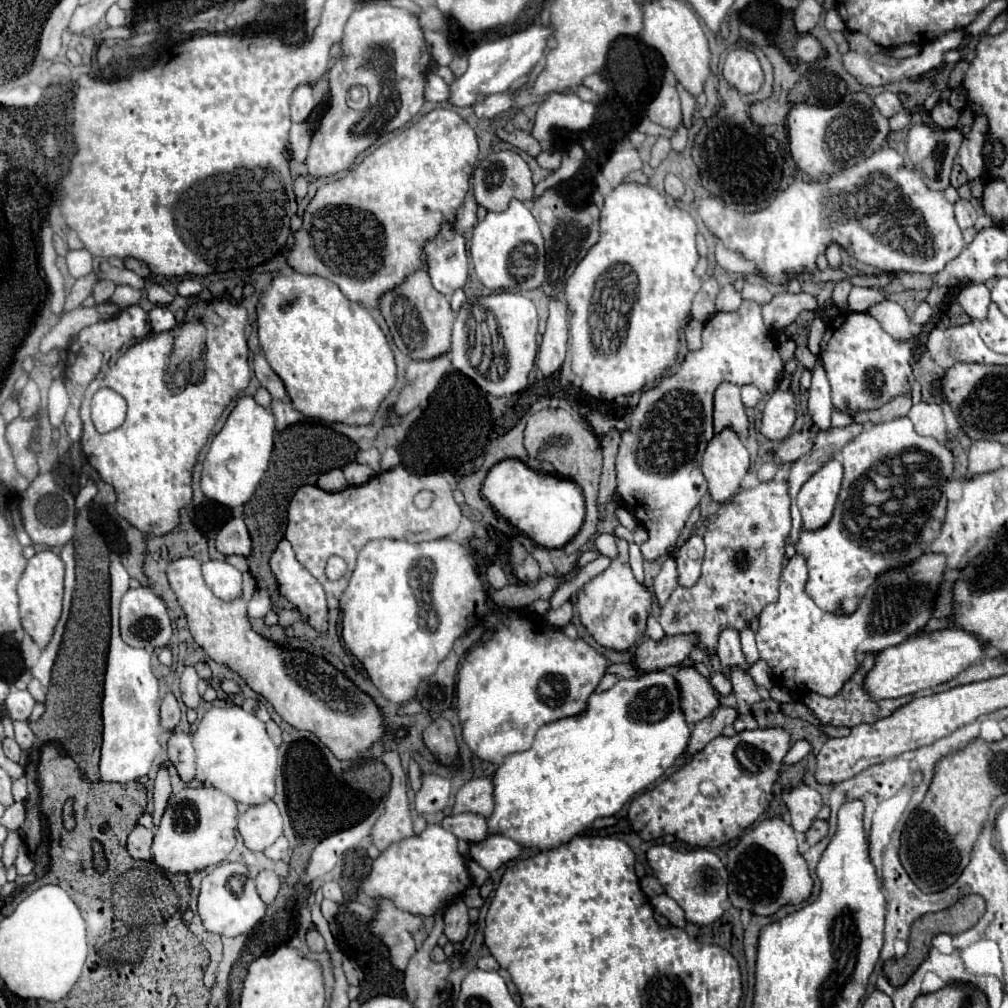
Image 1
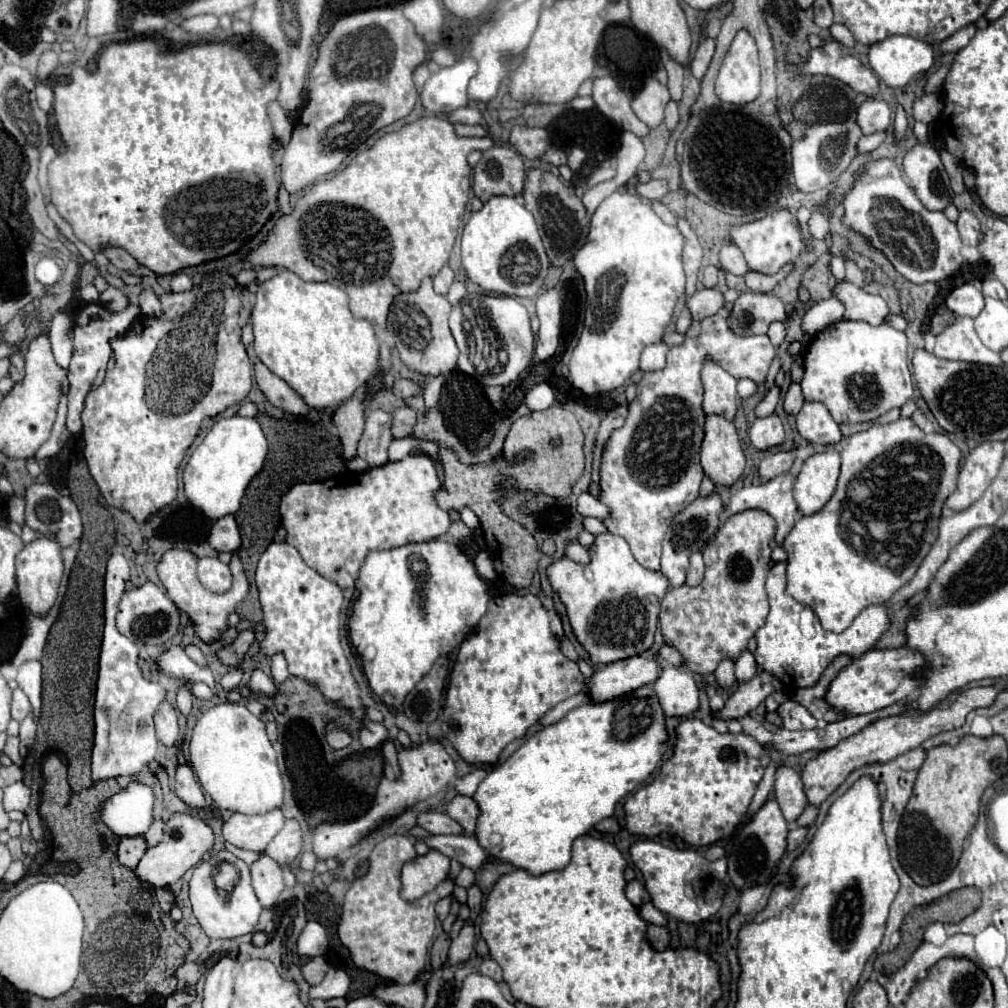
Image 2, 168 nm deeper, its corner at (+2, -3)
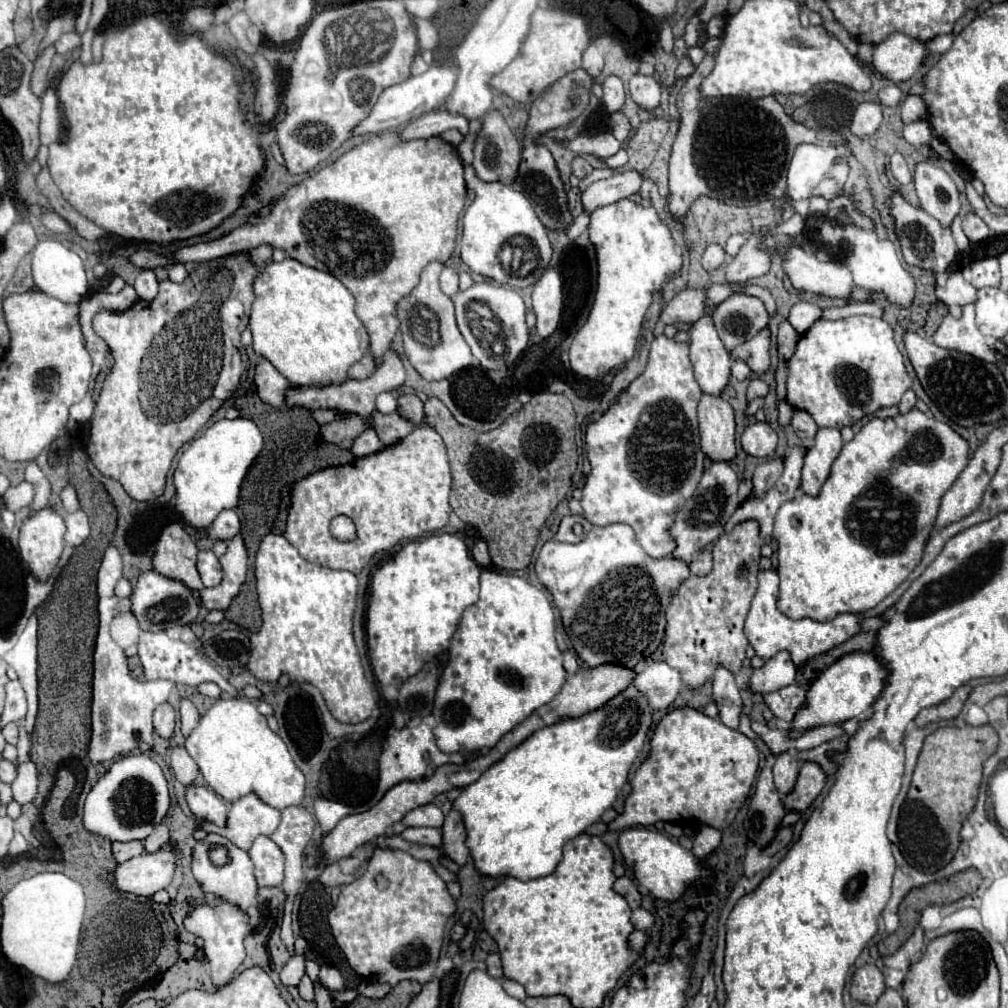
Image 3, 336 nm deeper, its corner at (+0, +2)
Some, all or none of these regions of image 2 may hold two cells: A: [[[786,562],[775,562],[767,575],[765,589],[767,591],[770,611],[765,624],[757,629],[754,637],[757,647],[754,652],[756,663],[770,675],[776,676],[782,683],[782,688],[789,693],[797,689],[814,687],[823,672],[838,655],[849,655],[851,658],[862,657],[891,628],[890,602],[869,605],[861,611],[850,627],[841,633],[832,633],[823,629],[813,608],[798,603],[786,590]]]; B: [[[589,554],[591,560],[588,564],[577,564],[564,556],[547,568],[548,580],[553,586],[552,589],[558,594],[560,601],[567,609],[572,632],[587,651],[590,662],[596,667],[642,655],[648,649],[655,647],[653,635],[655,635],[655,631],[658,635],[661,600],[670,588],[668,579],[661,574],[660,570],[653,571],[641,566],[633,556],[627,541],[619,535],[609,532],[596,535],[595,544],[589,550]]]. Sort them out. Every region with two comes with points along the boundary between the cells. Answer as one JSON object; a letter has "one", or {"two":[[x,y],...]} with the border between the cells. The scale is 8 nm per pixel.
{"A":"one","B":"one"}

